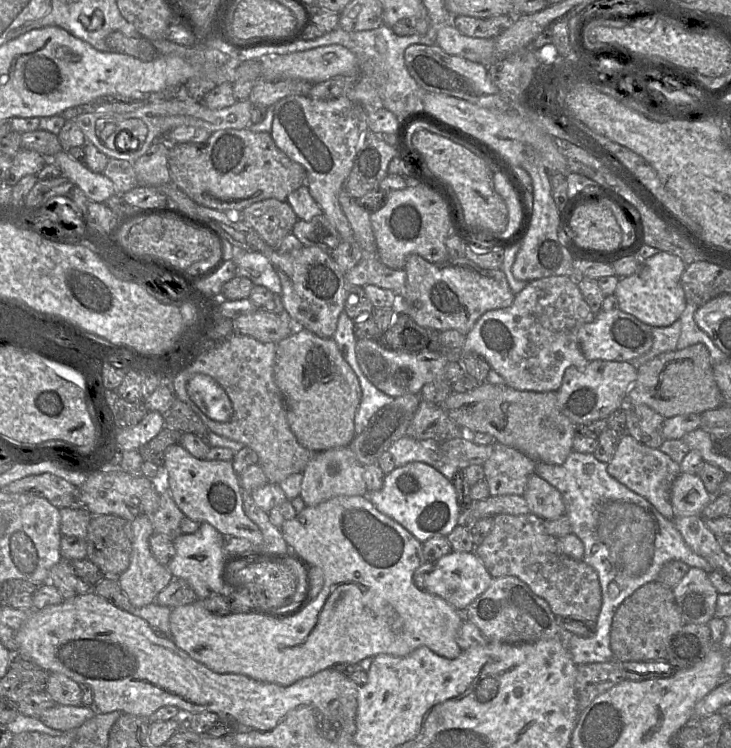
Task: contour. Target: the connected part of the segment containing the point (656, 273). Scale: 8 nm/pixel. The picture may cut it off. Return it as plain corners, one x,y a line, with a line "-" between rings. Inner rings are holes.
664,251
639,260
634,274
620,278
614,293
618,299
618,308
651,327
670,326
686,308
687,300
681,285
681,276
685,269
686,264
680,257

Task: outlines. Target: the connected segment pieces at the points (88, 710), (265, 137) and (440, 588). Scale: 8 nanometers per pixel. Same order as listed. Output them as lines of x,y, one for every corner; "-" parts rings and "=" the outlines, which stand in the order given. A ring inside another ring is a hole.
56,704
54,707
44,710
38,719
46,726
61,730
71,731
81,727
87,720
97,713
94,706
63,706
=
248,128
219,130
201,143
170,146
168,168
171,183
190,199
201,206
222,212
241,212
253,203
271,198
286,201
291,192
306,184
305,168
288,158
276,146
270,133
253,132
=
452,551
434,563
425,583
425,590
440,596
458,611
464,611
476,598
490,586
493,577
481,559
474,552

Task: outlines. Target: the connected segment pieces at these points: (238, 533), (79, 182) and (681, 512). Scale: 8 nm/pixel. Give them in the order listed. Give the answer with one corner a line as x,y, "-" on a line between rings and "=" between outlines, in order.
176,443
165,449
163,465
168,472
171,498
186,517
198,523
207,522
224,537
245,538
254,545
262,545
260,529
243,509
242,487
231,461
198,459
=
62,150
48,160
59,166
63,177
78,186
90,201
105,203
116,195
116,188
110,179
103,173
92,172
86,165
71,157
68,150
=
680,473
671,488
674,516
699,516
713,496
707,492
698,475

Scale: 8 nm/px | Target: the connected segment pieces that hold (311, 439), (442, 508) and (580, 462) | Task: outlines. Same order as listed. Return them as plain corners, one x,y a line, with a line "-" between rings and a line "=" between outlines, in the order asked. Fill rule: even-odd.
307,329
294,331
277,343
274,376
284,397
290,429
302,446
319,452
352,442
362,390
333,338
321,338
=
424,462
396,467
384,477
383,487
369,492
368,499
383,514
407,529
421,543
448,534
462,521
462,512
451,480
=
572,451
569,456
567,457
566,461
561,464
561,465
553,465
553,464
546,464
542,462
537,462
536,468
535,468
535,473
543,478
545,481
547,481
549,484
551,484
553,487
555,487
562,495
563,501
565,504
566,508
566,513
569,517
571,527
572,527
572,533
576,534
581,541
584,544
584,558
583,560
593,567
596,572
598,573
598,578
599,582
601,585
602,589
602,606
601,610
599,613
599,616
597,618
597,621
595,623
595,632
593,635
590,637
580,637
576,635
562,635
562,638
565,640
567,639
567,648
569,650
569,653
571,654
571,657
576,665
580,664
590,664
590,663
605,663
605,662
610,662
615,659
614,654
611,650
610,647
610,632
611,632
611,627
612,627
612,622
614,615
619,608
619,606
622,604
622,602
631,596
638,588
641,586
654,581
657,579
658,573
663,567
664,564
666,564
669,561
672,560
679,560
684,563
686,563
689,567
696,567
704,570
707,573
710,573
713,571
713,568
709,564
709,562
704,559
703,557
699,556
696,554
684,541
681,533
679,530
676,528
675,524
673,521
665,518
648,500
646,500
644,497
641,495
635,493
634,491
630,490
627,488
625,485
617,481
615,478
613,478
607,471
607,464
604,462
601,462
596,459
594,454
589,454
589,453
580,453
576,451
-
612,582
615,582
619,586
619,594
615,598
610,598
608,594
608,586

